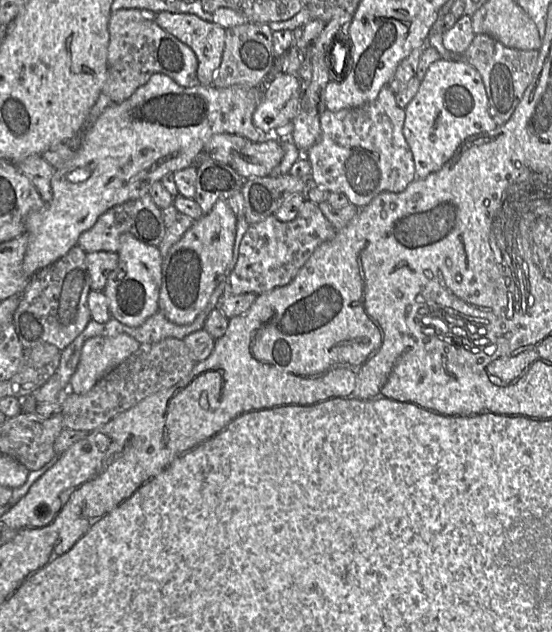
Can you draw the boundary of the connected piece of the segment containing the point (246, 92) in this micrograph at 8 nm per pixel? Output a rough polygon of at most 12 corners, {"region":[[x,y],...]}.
{"region":[[155,73],[105,108],[27,216],[23,272],[194,165],[265,142],[261,86]]}

